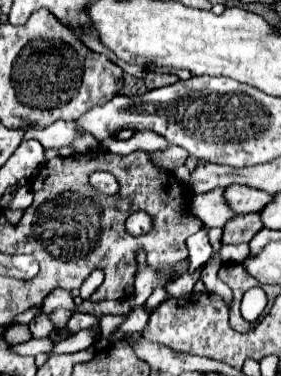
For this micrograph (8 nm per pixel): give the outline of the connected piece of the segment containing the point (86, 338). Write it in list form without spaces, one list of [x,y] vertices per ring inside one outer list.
[[[96,324],[90,331],[81,330],[77,334],[71,335],[63,341],[54,344],[53,353],[65,354],[65,353],[75,353],[89,346],[92,346],[97,337],[101,332],[100,326]]]

